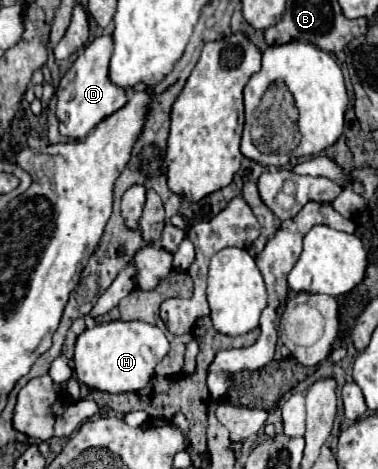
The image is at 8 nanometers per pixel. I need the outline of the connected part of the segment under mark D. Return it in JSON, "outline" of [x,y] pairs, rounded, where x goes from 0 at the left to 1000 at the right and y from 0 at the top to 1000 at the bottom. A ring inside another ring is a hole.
{"outline":[[[294,77],[251,81],[235,98],[225,98],[220,115],[198,128],[198,136],[193,136],[198,166],[188,175],[167,171],[167,179],[151,188],[151,205],[161,205],[156,217],[172,230],[167,239],[151,243],[156,281],[172,294],[225,299],[257,273],[262,260],[272,260],[283,247],[294,247],[299,239],[310,239],[315,230],[325,230],[336,222],[331,192],[304,183],[288,171],[288,124],[294,124],[294,111],[299,111]],[[177,209],[188,209],[183,226],[177,226]]]}

